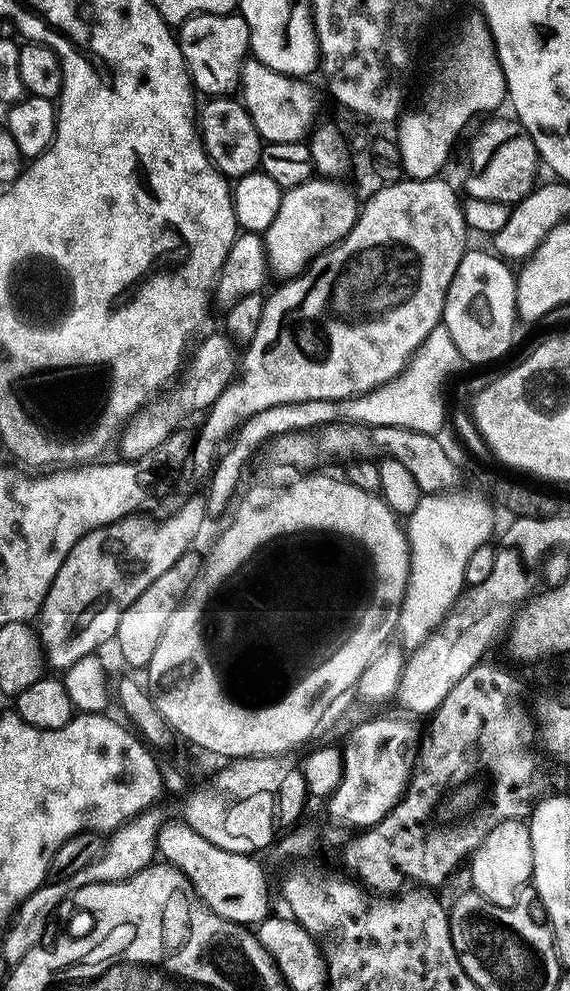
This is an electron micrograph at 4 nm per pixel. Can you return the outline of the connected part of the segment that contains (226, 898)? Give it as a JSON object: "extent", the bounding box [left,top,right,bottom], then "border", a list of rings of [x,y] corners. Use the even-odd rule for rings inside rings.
{"extent":[157,822,268,926],"border":[[[183,822],[165,823],[157,836],[158,852],[173,868],[181,873],[192,883],[192,888],[200,895],[200,899],[208,904],[218,914],[227,920],[233,920],[245,926],[258,926],[263,920],[268,919],[268,880],[264,877],[264,868],[259,864],[255,855],[246,853],[231,853],[229,850],[219,849],[196,833],[188,824]]]}

